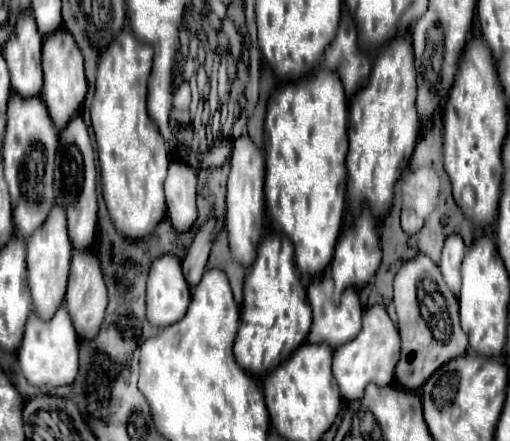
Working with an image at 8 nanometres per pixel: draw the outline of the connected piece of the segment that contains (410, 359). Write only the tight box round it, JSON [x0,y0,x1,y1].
[394,256,468,390]

